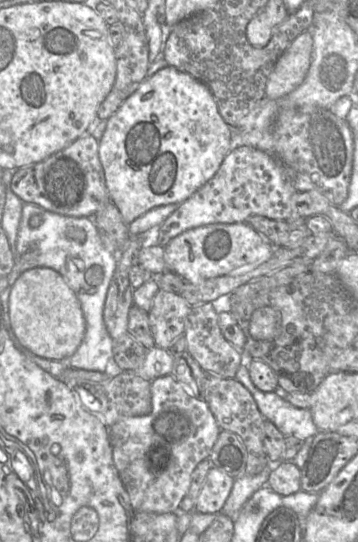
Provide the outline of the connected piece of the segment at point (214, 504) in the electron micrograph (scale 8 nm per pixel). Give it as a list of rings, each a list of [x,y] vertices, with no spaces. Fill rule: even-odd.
[[[211,468],[197,498],[195,511],[216,515],[221,512],[231,493],[234,481],[235,478],[227,473]]]

